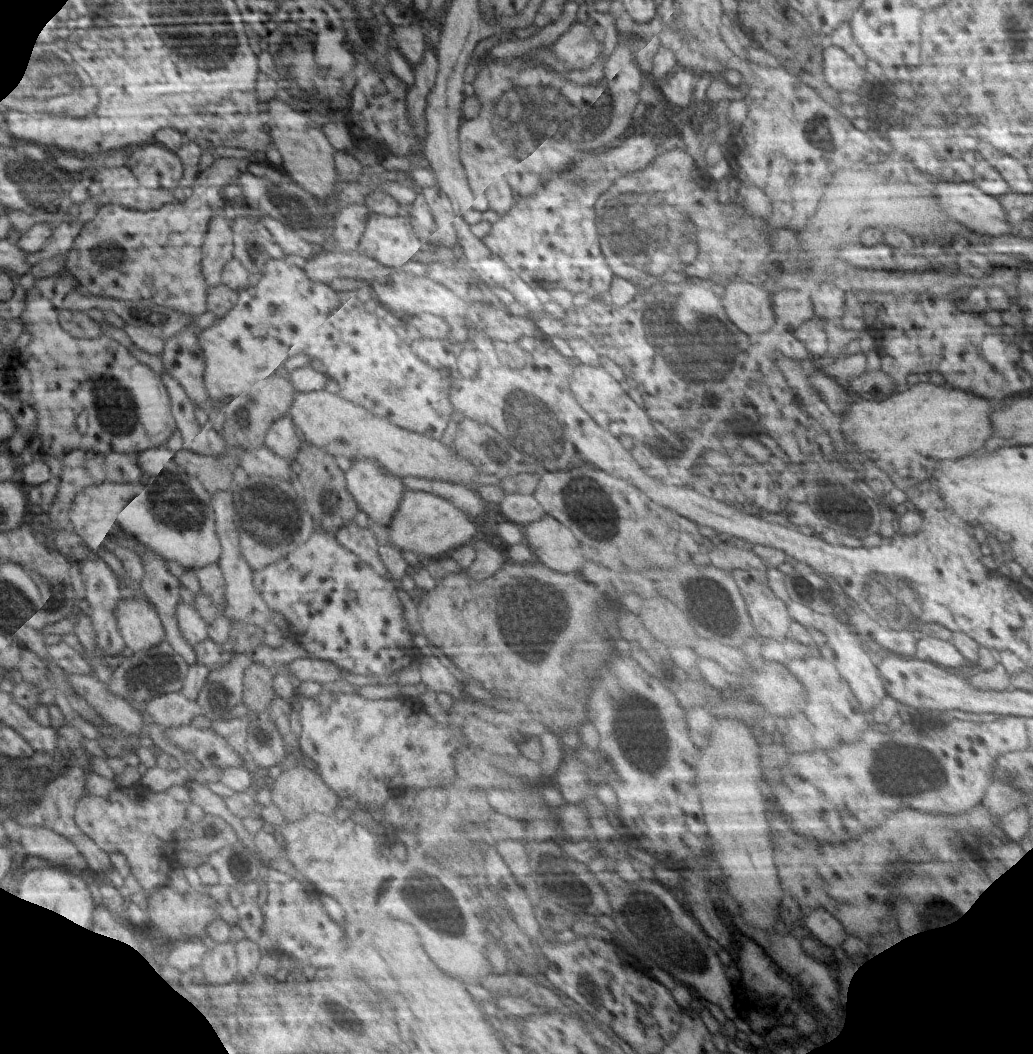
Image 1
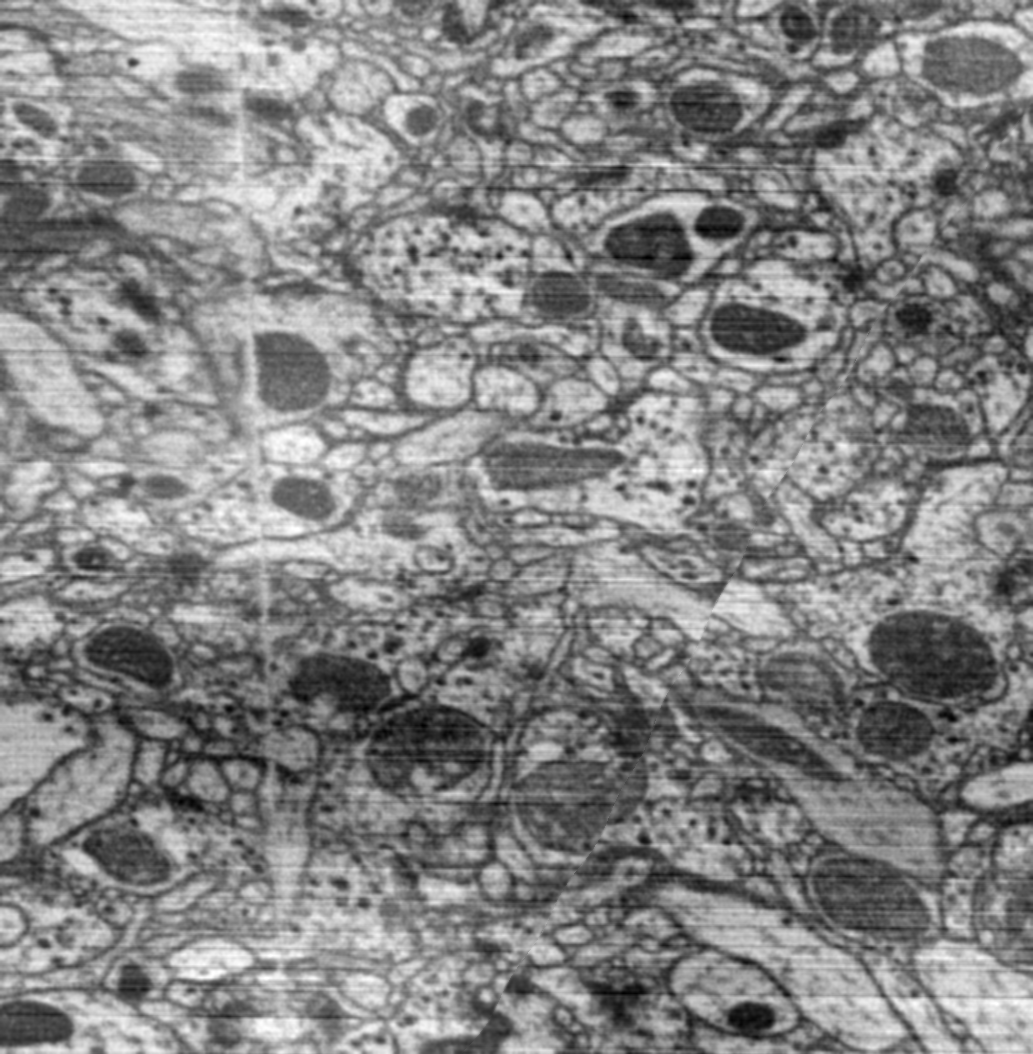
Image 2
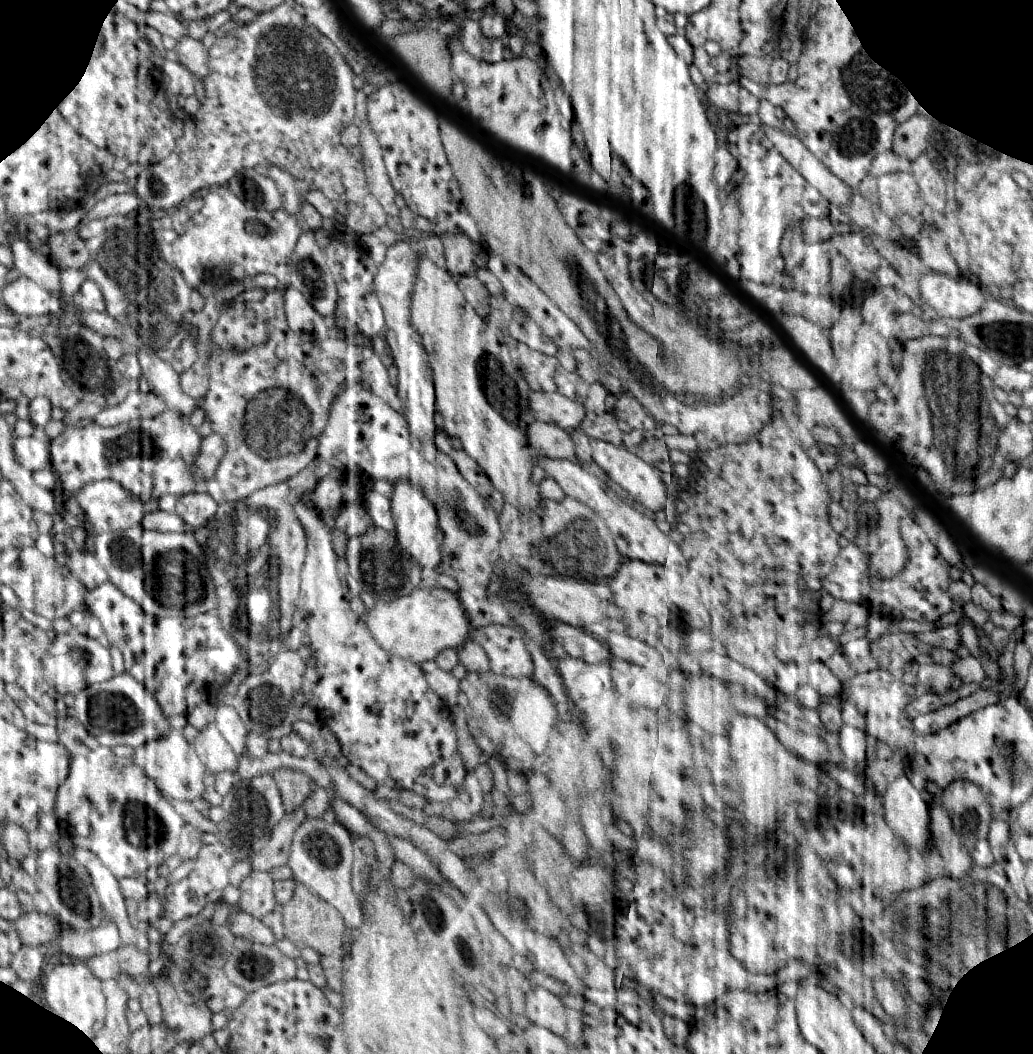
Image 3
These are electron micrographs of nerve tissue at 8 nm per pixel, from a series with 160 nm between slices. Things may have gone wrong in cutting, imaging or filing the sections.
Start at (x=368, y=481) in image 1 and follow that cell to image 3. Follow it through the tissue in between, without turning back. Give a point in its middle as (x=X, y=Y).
(x=418, y=531)

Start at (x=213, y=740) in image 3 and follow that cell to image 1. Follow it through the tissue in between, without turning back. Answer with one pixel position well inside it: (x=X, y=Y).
(x=140, y=627)

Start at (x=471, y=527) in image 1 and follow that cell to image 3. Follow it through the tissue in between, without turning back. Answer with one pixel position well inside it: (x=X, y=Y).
(x=419, y=625)

